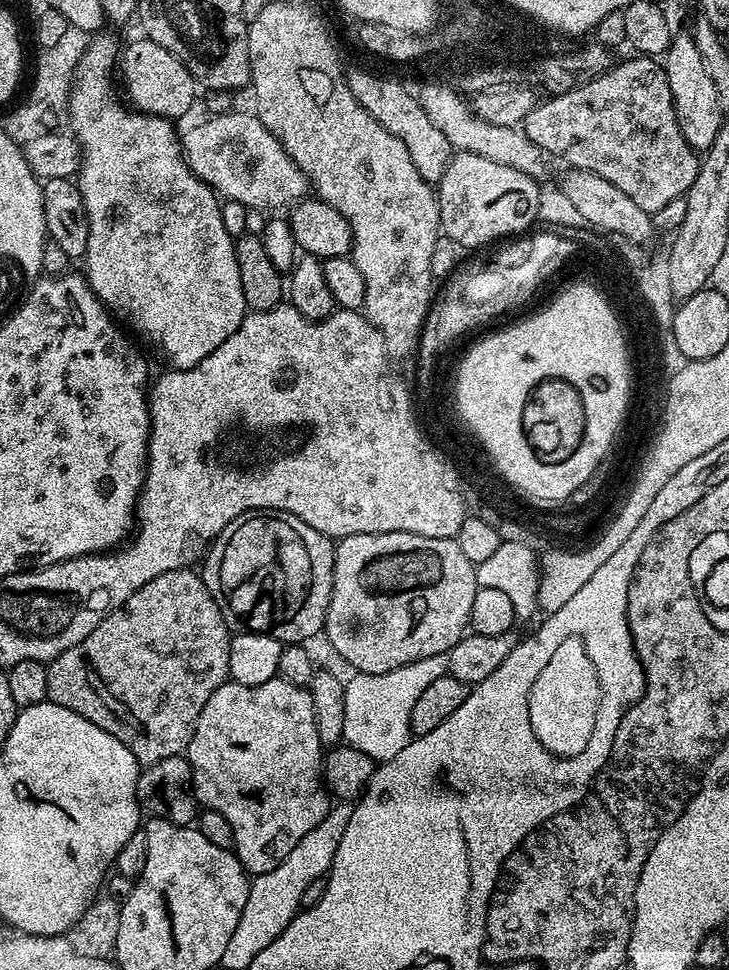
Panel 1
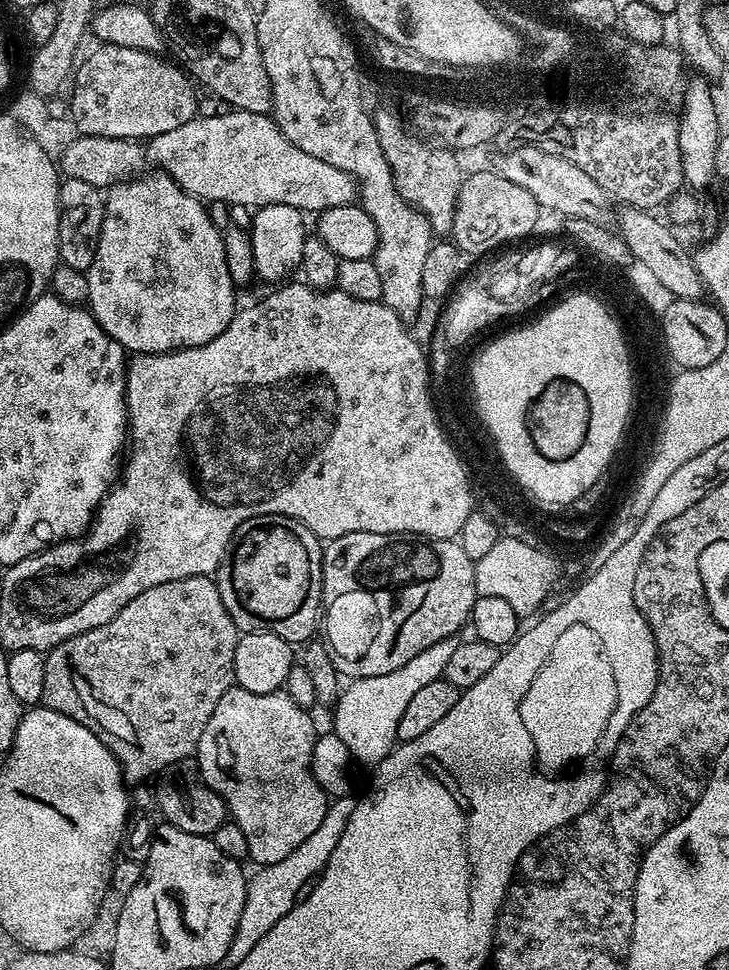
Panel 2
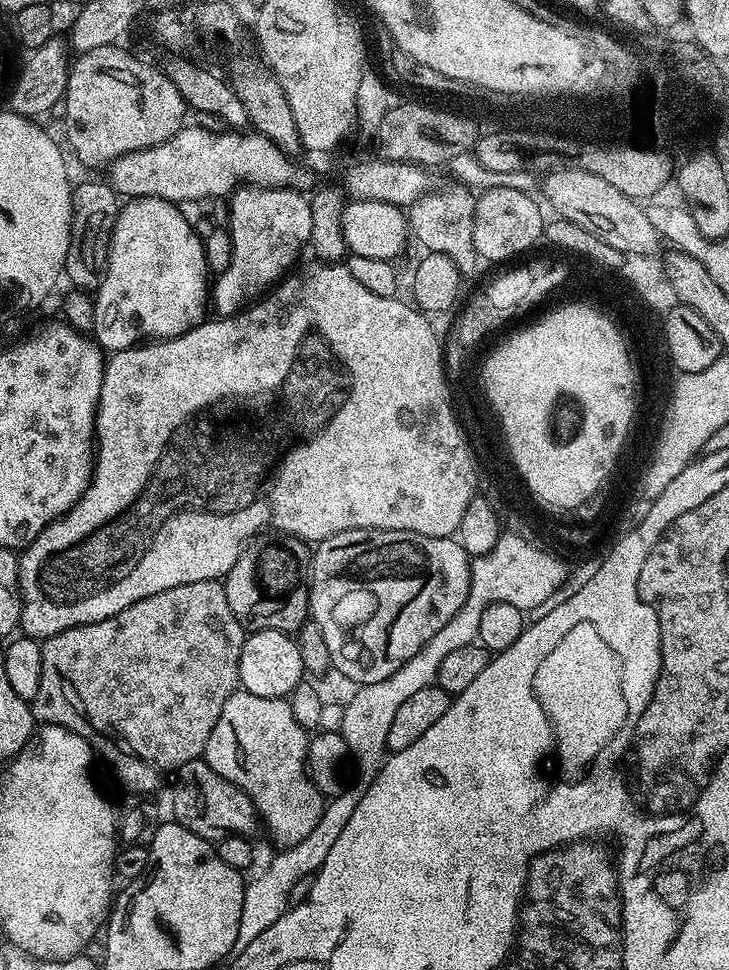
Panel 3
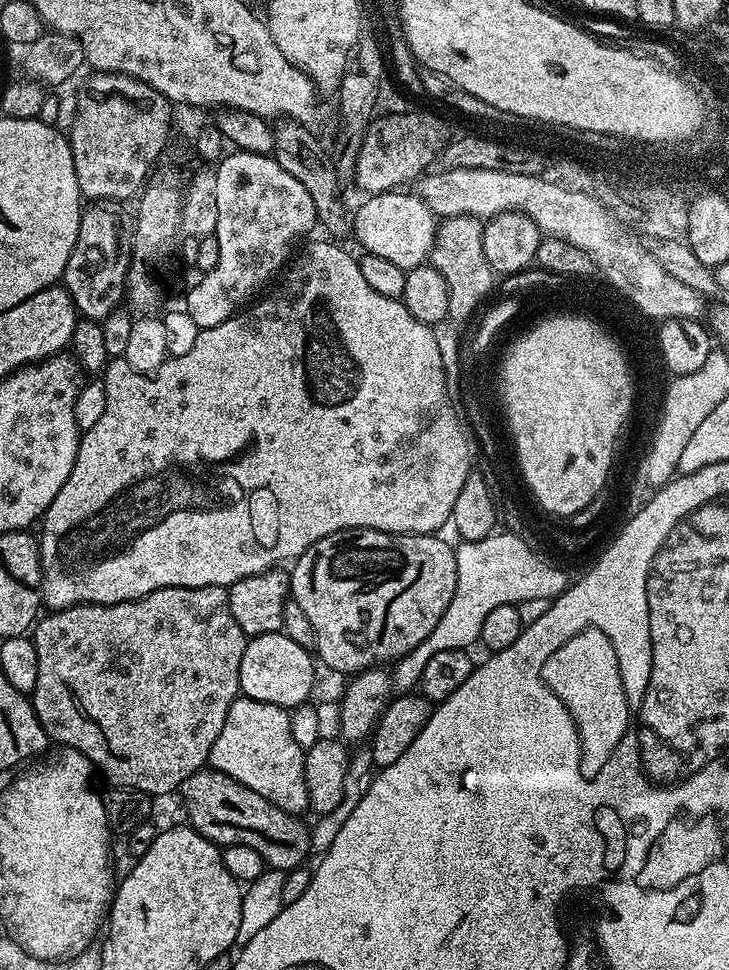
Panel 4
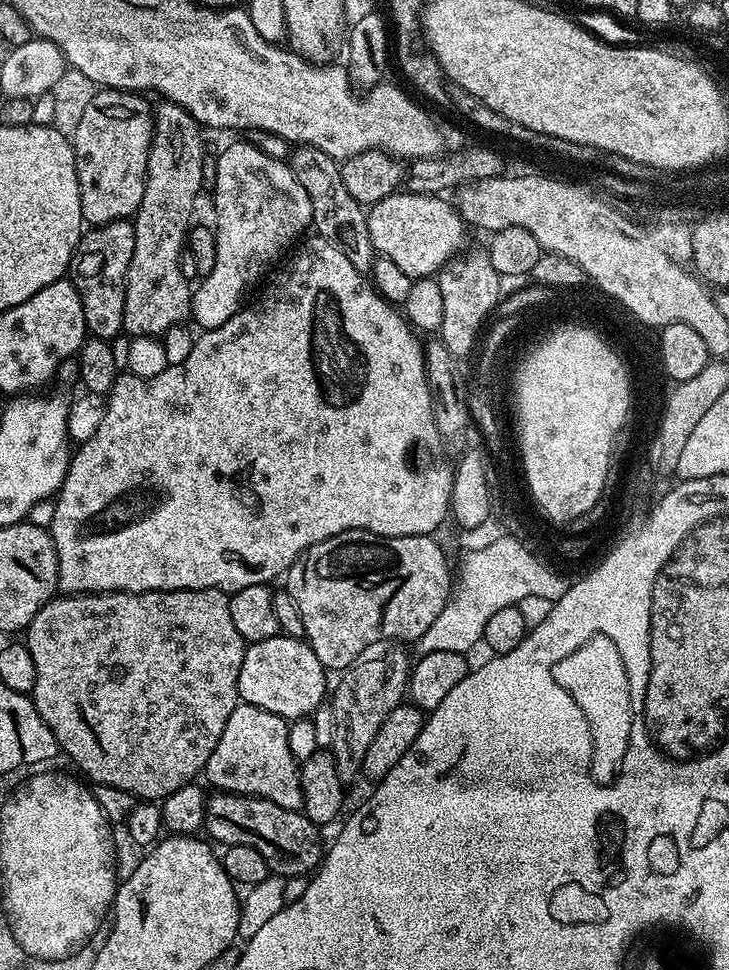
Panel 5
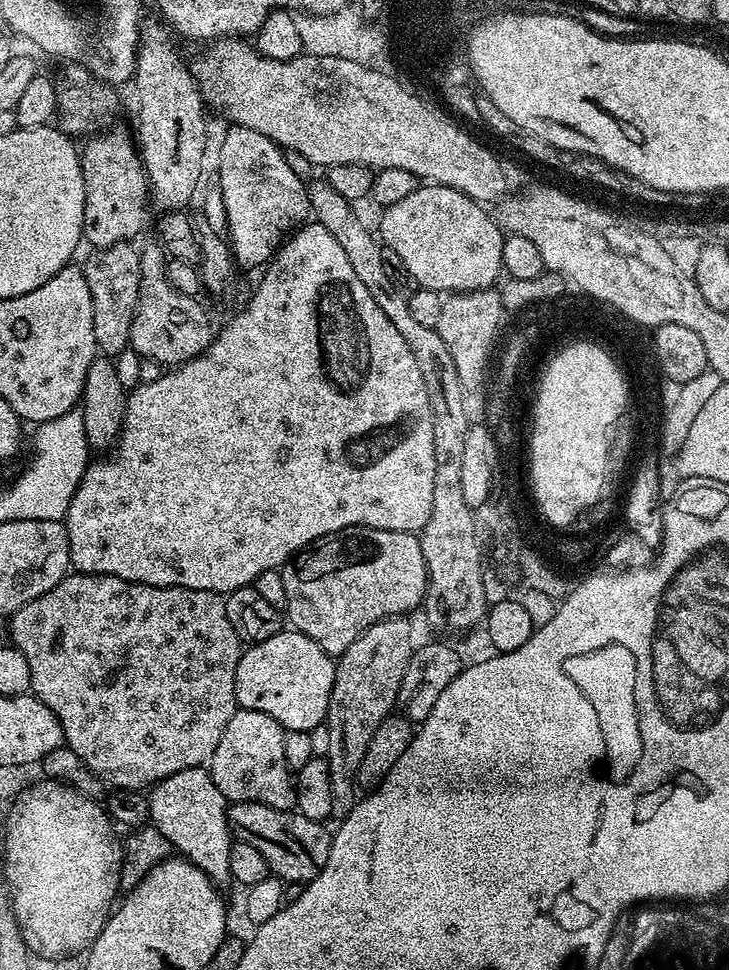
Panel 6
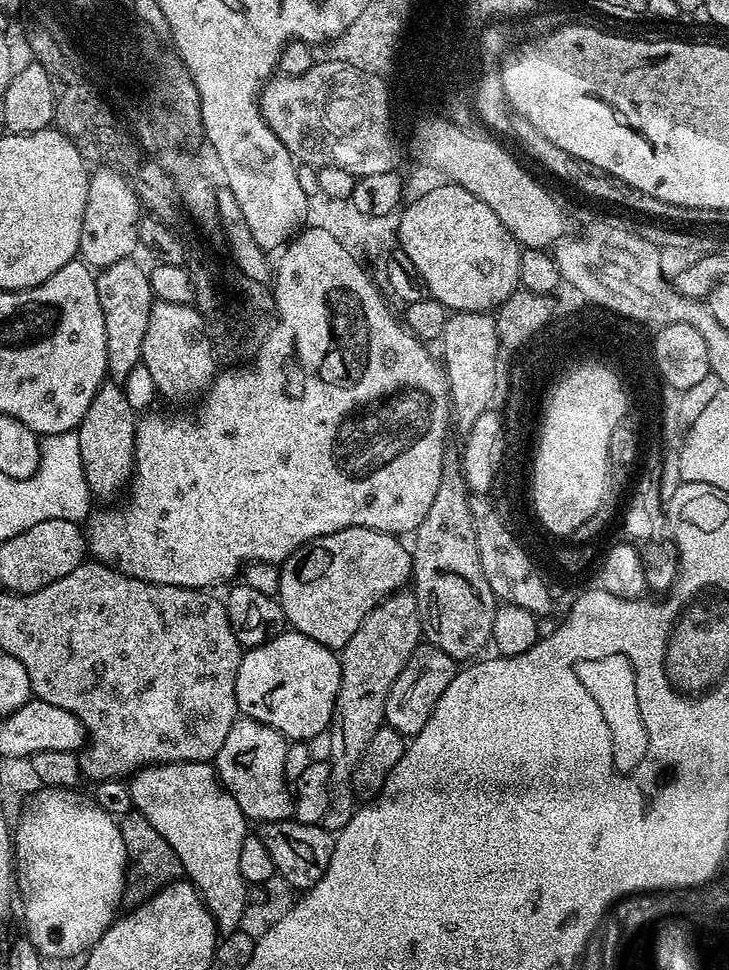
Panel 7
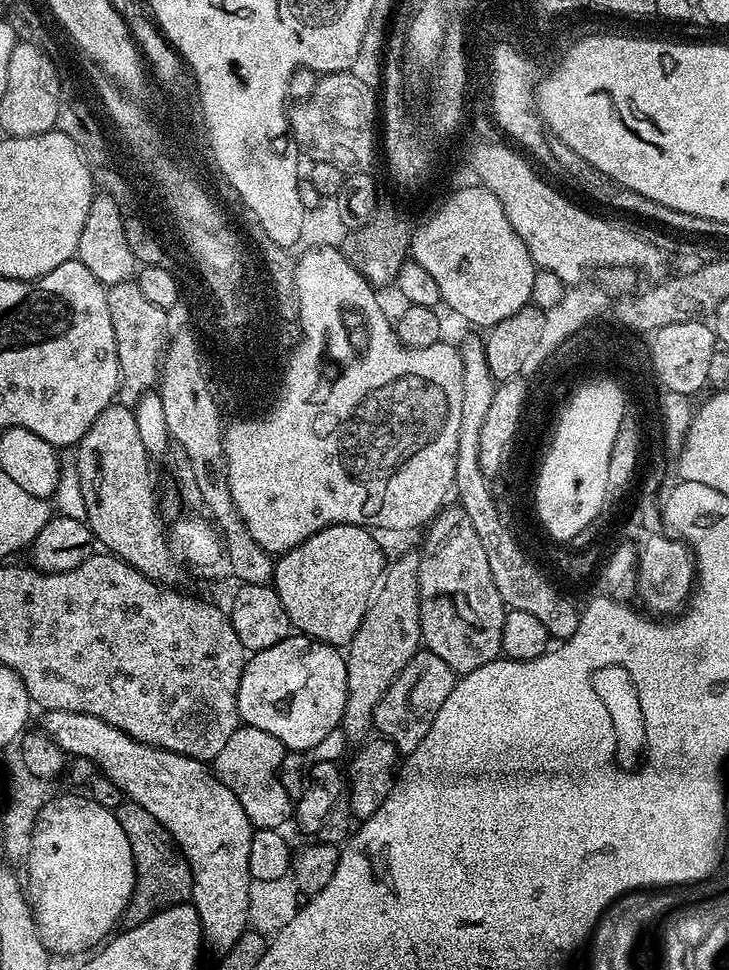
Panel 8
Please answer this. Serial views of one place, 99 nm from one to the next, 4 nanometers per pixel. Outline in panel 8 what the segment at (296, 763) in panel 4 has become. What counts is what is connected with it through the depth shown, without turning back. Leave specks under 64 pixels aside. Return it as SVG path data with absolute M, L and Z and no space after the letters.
M241 726L230 734L230 742L222 746L222 754L214 761L214 771L228 789L242 802L242 810L246 810L246 818L250 818L253 829L283 829L284 823L294 816L294 802L286 794L280 781L280 767L286 749L284 743L274 734L266 734L266 730Z

